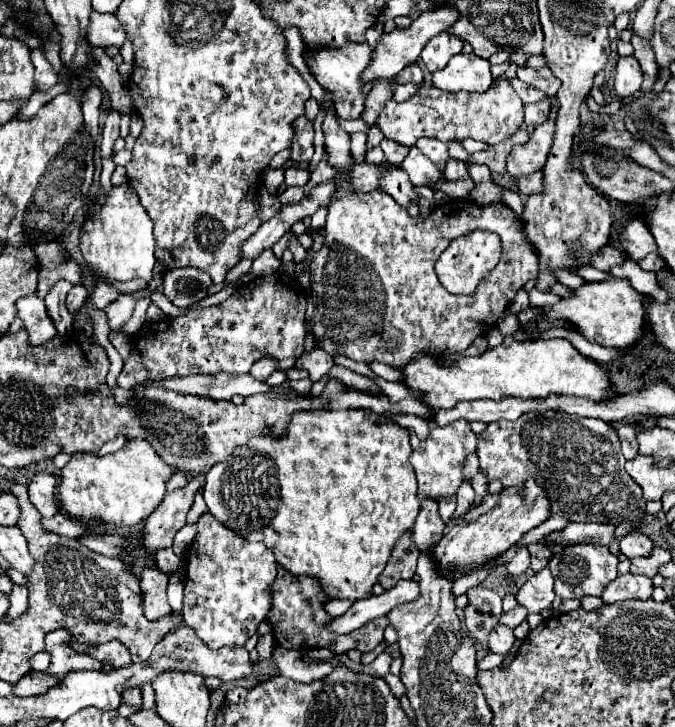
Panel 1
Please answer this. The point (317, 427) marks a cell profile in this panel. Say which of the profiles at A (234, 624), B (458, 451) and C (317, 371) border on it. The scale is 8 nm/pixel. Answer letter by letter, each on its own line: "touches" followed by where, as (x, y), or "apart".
A: touches (245, 538)
B: touches (415, 476)
C: apart

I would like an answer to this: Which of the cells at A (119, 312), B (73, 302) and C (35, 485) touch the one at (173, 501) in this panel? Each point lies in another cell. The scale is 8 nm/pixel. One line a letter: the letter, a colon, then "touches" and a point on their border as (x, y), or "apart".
A: apart
B: apart
C: apart

